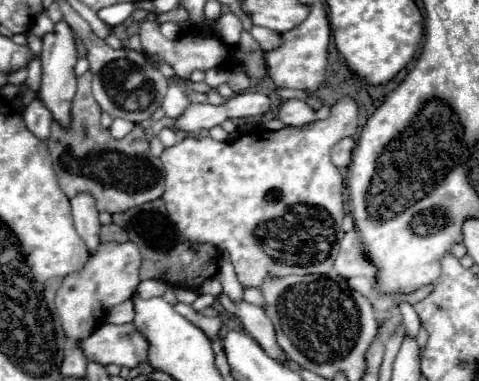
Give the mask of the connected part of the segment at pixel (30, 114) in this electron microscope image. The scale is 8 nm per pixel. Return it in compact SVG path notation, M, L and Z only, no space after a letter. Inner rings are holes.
M34 99L26 111L22 113L26 127L40 139L40 141L48 141L48 131L50 131L50 123L52 123L52 115L50 111L42 105L40 99Z

